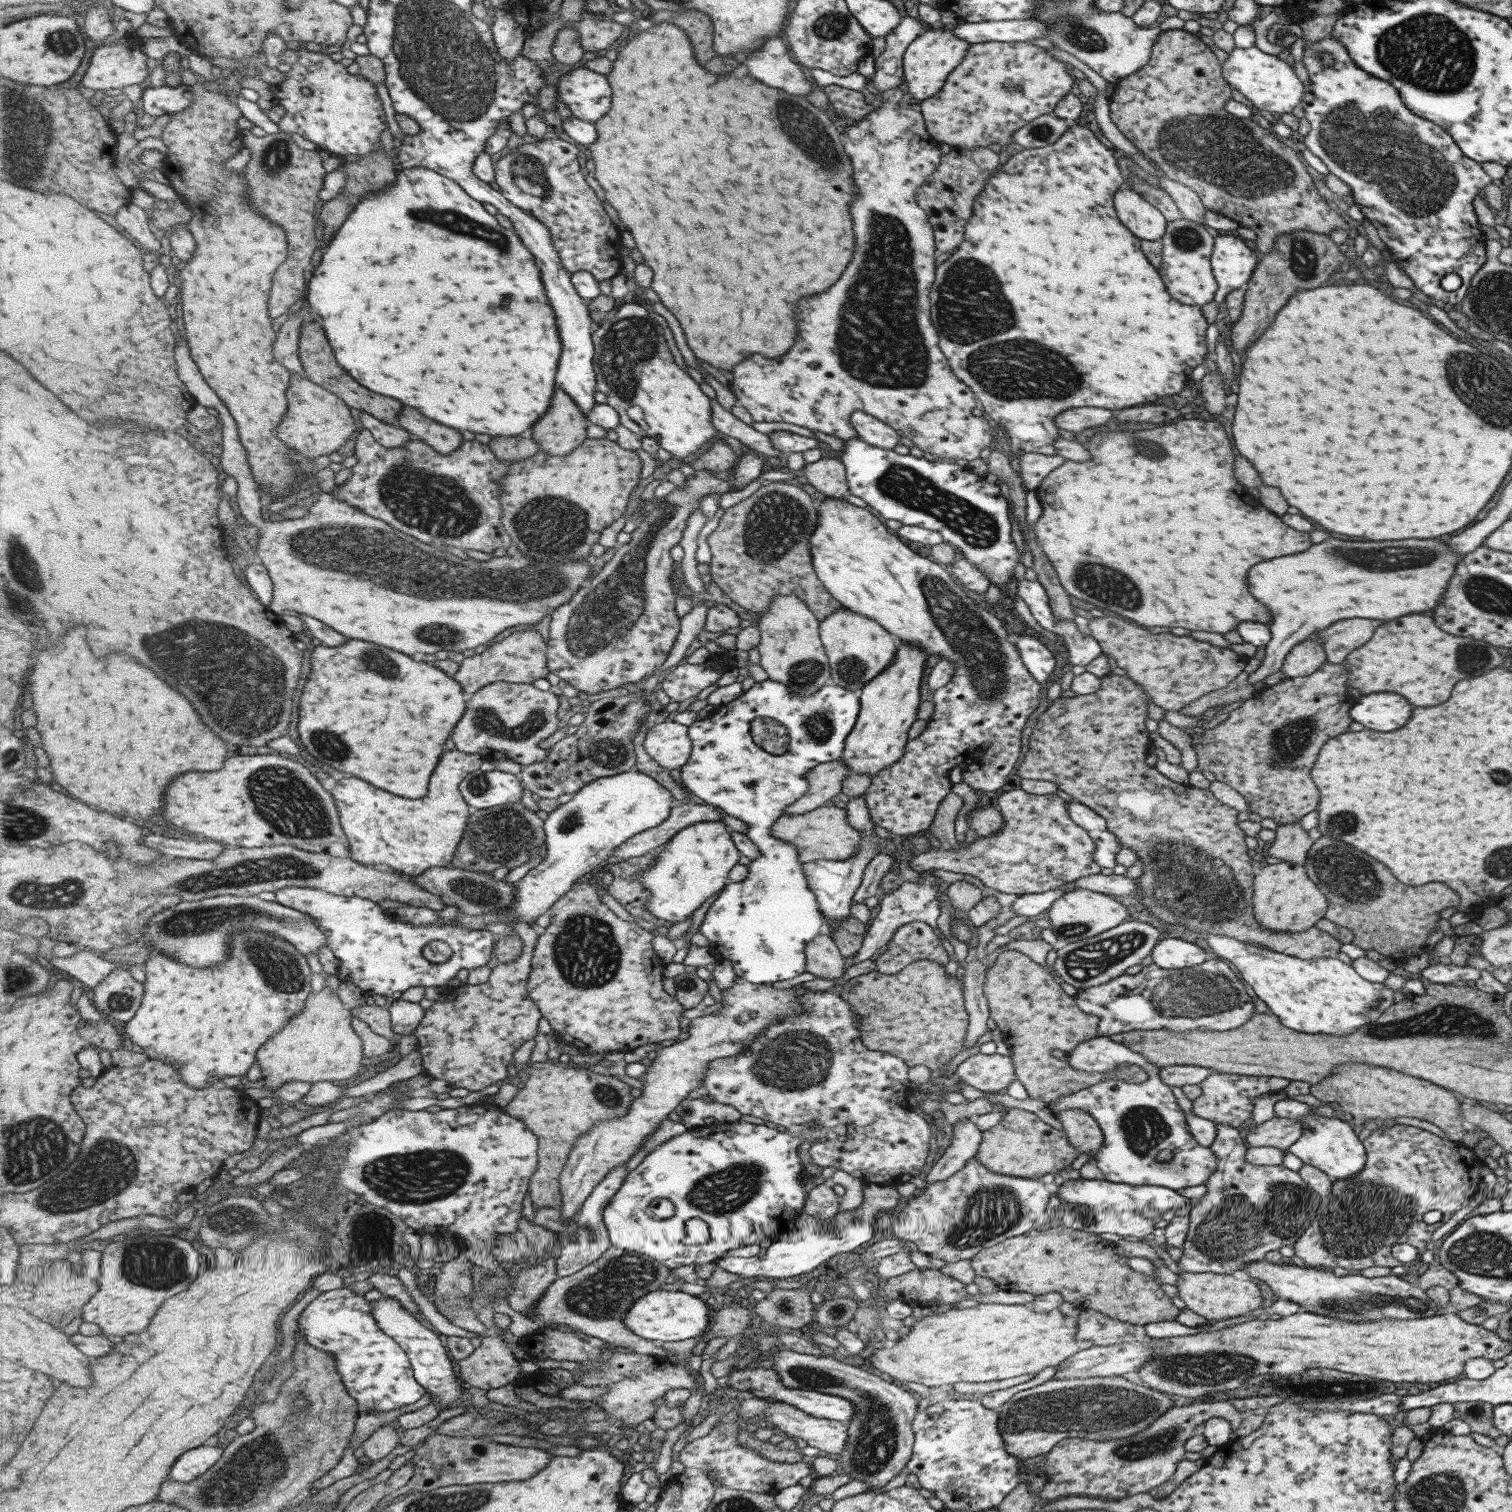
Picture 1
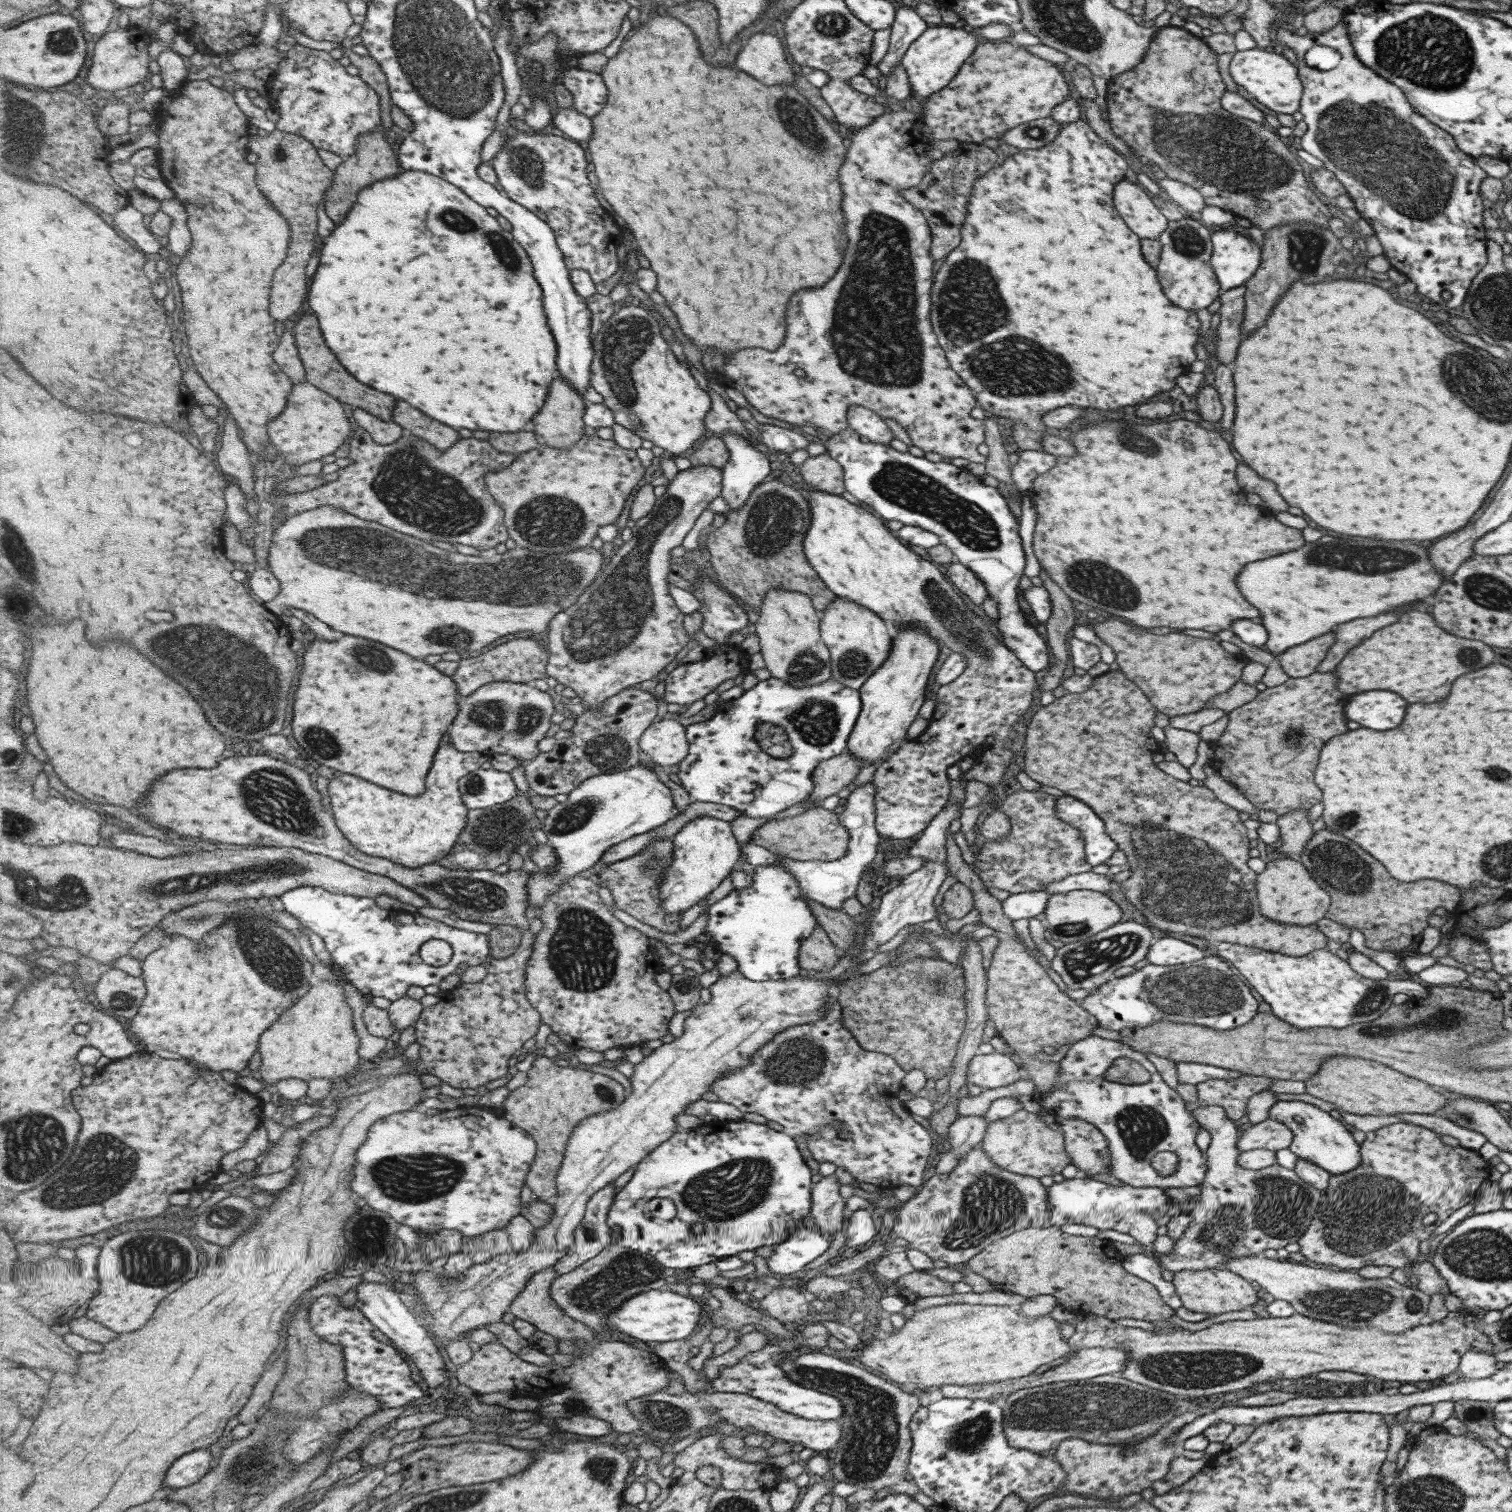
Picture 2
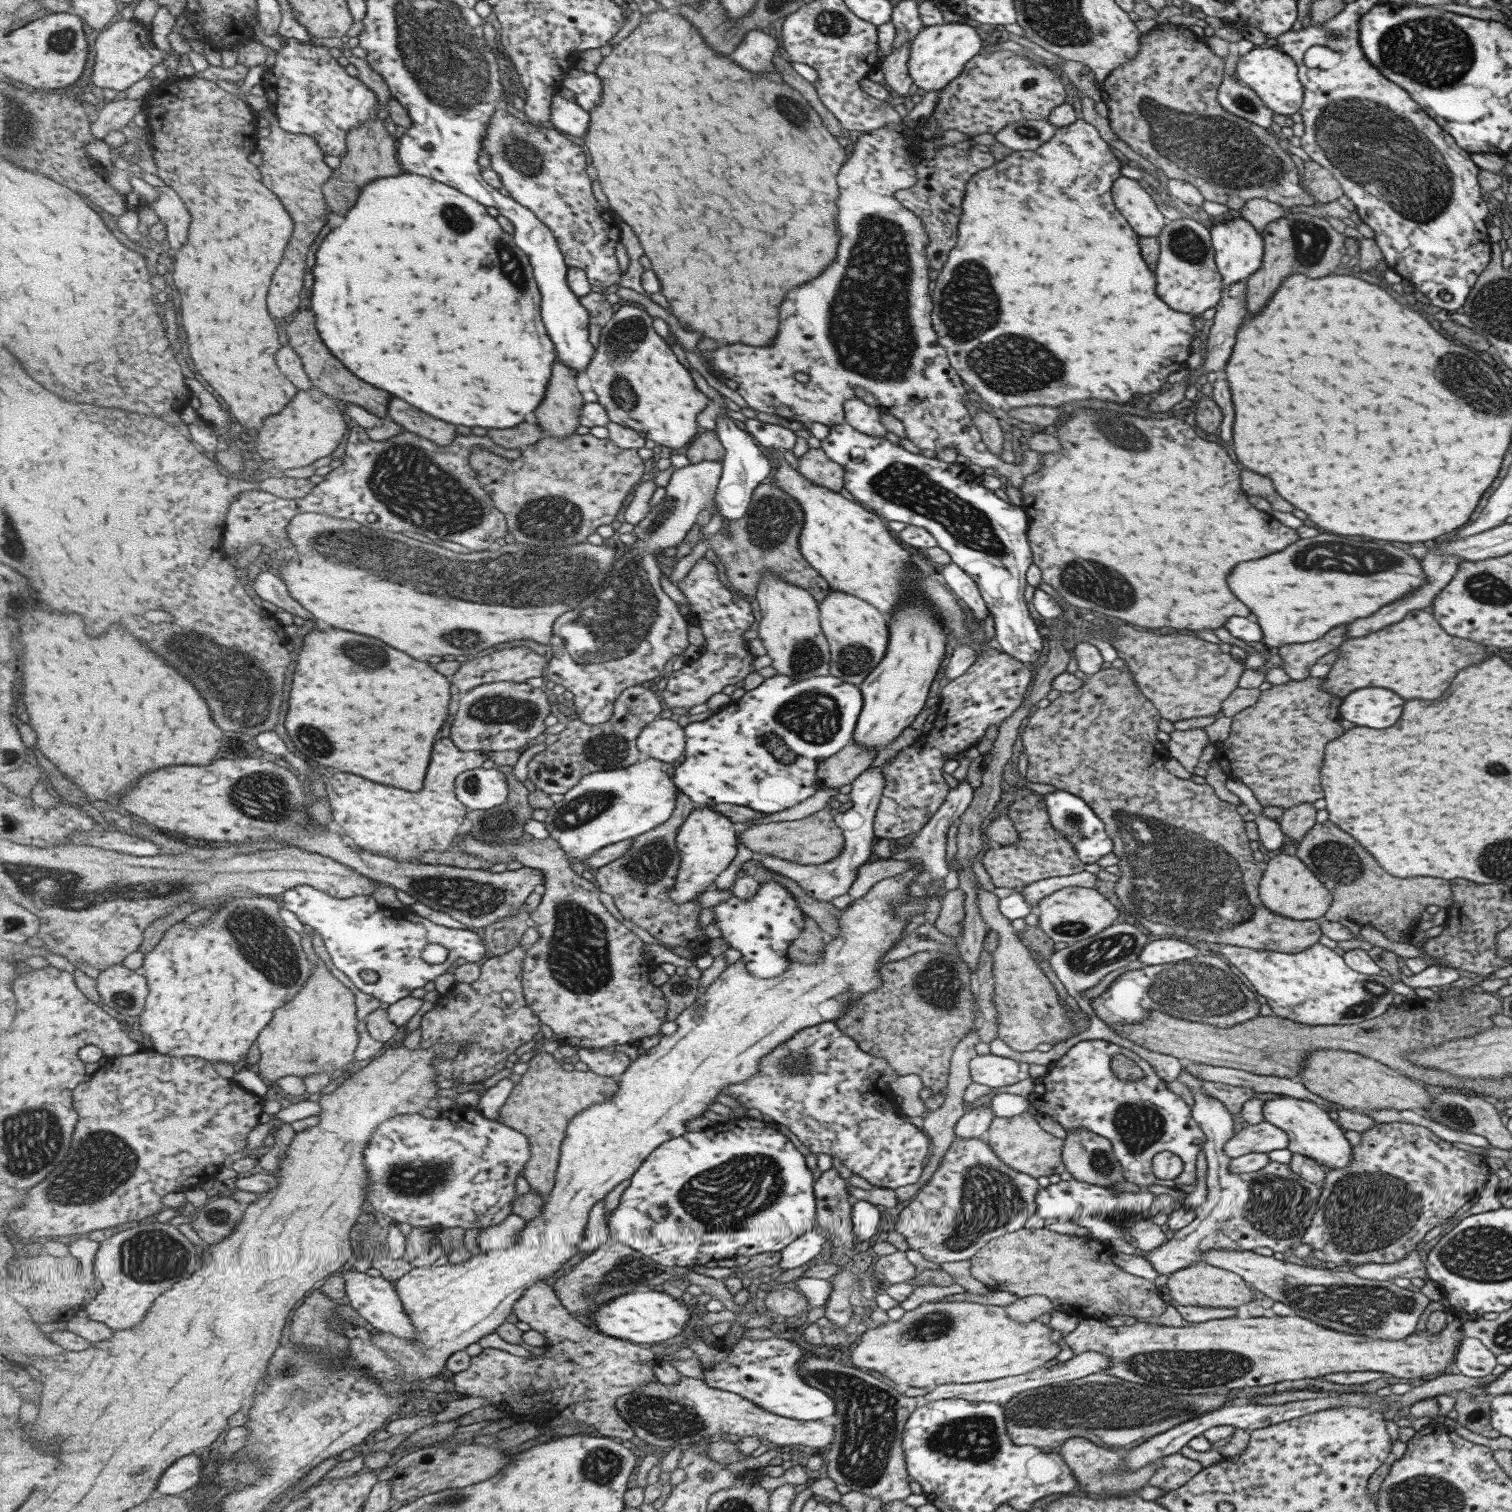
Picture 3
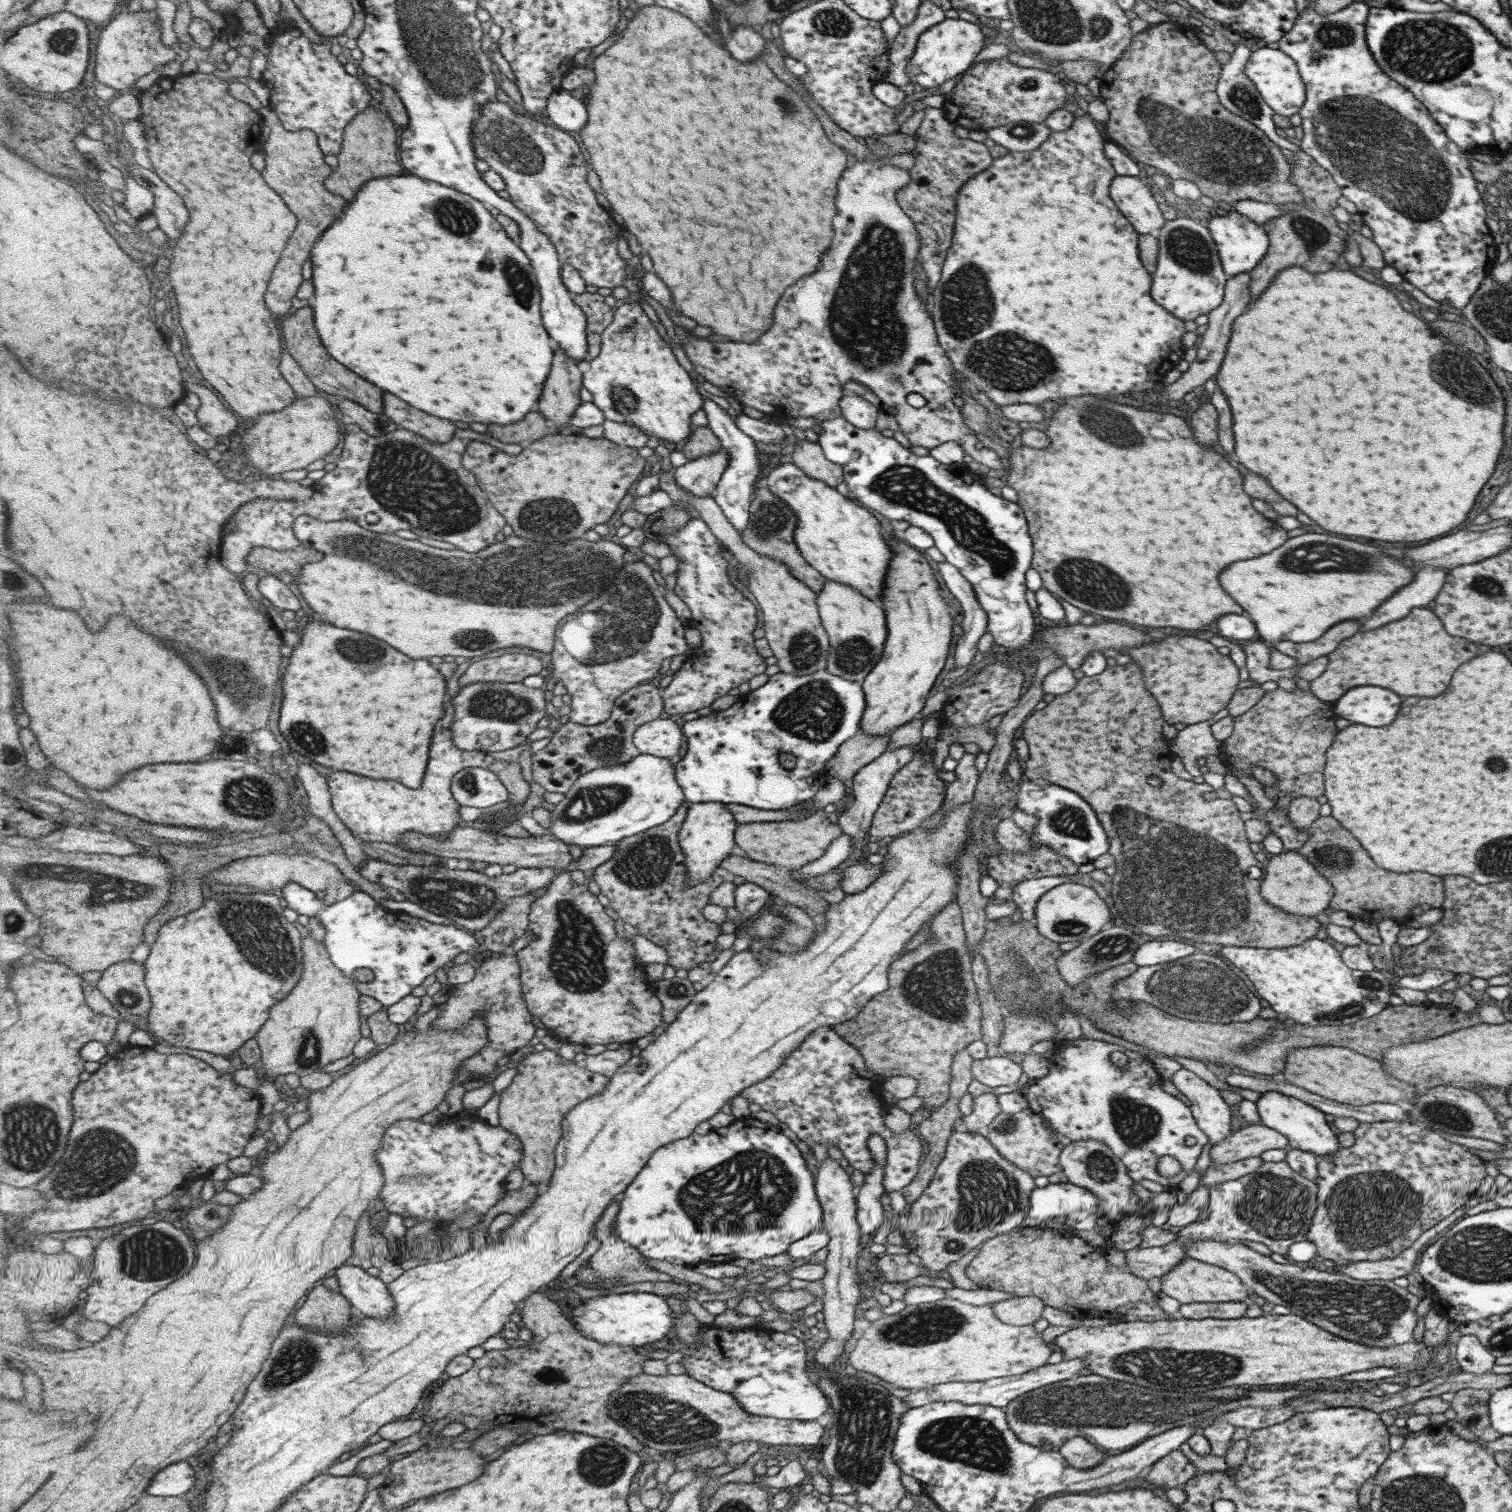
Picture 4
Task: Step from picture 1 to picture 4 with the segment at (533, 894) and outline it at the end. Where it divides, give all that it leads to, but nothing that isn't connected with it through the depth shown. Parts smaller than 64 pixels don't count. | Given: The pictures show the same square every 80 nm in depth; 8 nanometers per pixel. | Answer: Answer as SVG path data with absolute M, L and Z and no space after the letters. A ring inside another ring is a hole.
M641 753L628 763L615 766L599 767L583 774L566 792L564 799L552 810L554 826L549 830L567 844L575 844L584 848L598 847L618 843L640 832L655 829L669 822L678 814L685 803L686 793L679 784L676 775L676 764L670 759Z

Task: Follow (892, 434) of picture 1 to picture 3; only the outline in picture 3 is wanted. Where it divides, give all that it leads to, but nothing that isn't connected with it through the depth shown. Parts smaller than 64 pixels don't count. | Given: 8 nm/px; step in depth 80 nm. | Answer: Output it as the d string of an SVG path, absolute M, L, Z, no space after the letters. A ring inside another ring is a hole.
M857 397L843 401L844 421L857 432L867 436L884 437L885 428L879 423L879 409L865 404Z

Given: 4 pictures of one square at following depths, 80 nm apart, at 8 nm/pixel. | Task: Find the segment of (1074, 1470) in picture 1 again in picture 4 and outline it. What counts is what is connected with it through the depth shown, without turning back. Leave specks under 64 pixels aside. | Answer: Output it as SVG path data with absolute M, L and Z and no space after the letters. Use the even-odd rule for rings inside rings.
M1075 1436L1067 1439L1061 1446L1058 1446L1058 1453L1067 1461L1069 1466L1084 1470L1102 1462L1107 1452L1097 1448L1087 1438Z

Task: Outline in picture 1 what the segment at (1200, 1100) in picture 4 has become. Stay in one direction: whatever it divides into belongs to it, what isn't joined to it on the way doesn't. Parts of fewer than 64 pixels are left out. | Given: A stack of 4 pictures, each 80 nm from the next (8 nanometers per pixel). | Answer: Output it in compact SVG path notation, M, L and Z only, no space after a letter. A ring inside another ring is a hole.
M1225 1124L1215 1125L1215 1139L1209 1146L1217 1164L1204 1182L1206 1192L1199 1202L1191 1206L1189 1229L1181 1245L1181 1257L1176 1262L1183 1272L1215 1274L1242 1270L1244 1264L1264 1259L1269 1250L1279 1250L1292 1245L1313 1221L1320 1204L1320 1196L1301 1180L1297 1172L1283 1165L1255 1166L1245 1163L1247 1145L1239 1132Z

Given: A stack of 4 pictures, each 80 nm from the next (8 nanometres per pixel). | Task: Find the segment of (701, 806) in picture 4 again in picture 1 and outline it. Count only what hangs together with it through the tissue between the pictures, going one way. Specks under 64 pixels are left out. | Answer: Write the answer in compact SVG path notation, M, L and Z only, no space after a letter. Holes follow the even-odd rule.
M723 821L692 824L678 832L669 843L648 854L651 853L658 856L658 862L643 870L639 881L652 892L648 909L673 924L690 919L707 898L729 884L731 872L739 864L742 854Z

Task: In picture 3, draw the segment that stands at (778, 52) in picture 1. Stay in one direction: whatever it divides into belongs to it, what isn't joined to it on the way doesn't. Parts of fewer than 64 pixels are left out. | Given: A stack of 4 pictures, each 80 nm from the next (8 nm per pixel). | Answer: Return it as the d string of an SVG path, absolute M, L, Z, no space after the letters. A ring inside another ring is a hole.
M763 29L748 32L735 50L735 62L743 64L743 68L751 68L751 72L777 72L772 64L772 56L779 50L777 41L769 31Z

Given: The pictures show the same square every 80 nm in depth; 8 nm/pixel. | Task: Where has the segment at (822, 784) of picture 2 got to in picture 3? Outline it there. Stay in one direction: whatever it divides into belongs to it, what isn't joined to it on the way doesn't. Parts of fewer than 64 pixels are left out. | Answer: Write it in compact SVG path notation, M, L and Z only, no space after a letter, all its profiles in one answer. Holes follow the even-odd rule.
M851 741L833 756L820 760L817 770L819 789L839 788L843 784L853 782L860 772L870 766L876 751L857 746L855 742Z

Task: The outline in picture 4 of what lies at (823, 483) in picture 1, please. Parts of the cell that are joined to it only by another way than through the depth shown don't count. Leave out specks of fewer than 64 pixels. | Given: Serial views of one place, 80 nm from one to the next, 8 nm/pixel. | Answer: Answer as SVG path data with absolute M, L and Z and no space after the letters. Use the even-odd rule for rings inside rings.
M804 439L793 446L791 452L792 463L798 466L808 477L823 481L827 486L835 489L835 486L843 481L842 468L830 460L827 460L822 453L818 443L807 441Z

